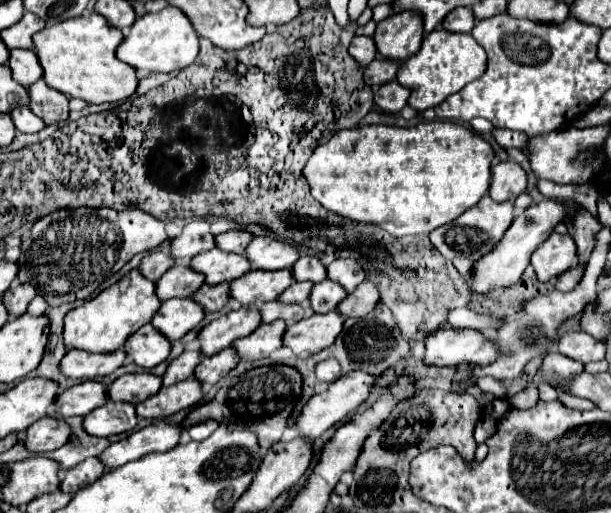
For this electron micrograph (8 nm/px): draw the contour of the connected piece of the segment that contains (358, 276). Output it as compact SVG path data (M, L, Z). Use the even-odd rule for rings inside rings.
M334 259L326 267L326 273L328 273L330 281L340 283L348 293L352 293L366 279L366 275L356 259Z

